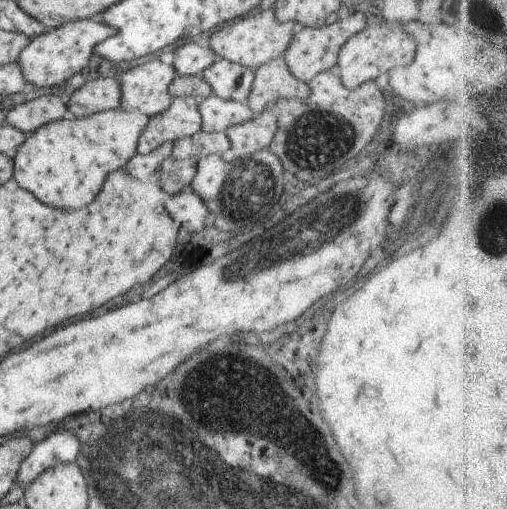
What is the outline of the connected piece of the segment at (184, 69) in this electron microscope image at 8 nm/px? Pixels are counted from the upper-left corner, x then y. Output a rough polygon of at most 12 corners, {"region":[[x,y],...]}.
{"region":[[204,43],[176,48],[173,66],[178,76],[202,76],[216,61]]}

